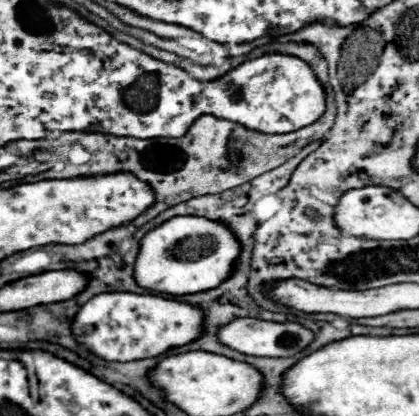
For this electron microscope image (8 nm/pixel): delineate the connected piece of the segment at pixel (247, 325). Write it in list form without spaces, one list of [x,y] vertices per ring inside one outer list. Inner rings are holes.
[[[239,317],[239,319],[233,319],[227,325],[219,327],[217,339],[221,341],[221,345],[231,347],[243,355],[291,357],[291,355],[303,351],[313,341],[313,333],[299,323],[273,323],[273,321],[253,319],[253,317]]]

